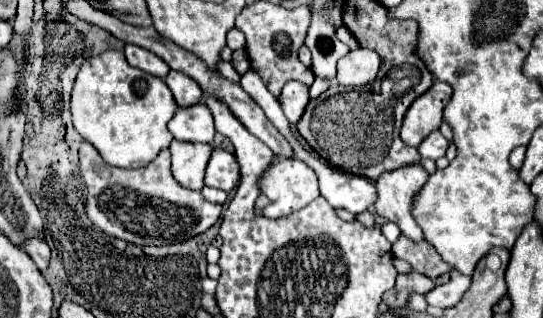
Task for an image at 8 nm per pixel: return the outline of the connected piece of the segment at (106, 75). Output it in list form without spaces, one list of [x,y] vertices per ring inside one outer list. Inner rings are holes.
[[[125,45],[125,55],[121,51],[103,51],[81,65],[71,91],[73,125],[99,151],[105,163],[139,169],[149,165],[161,149],[169,147],[173,135],[167,123],[178,106],[165,81],[157,79],[165,77],[169,69],[161,57],[137,45]]]

